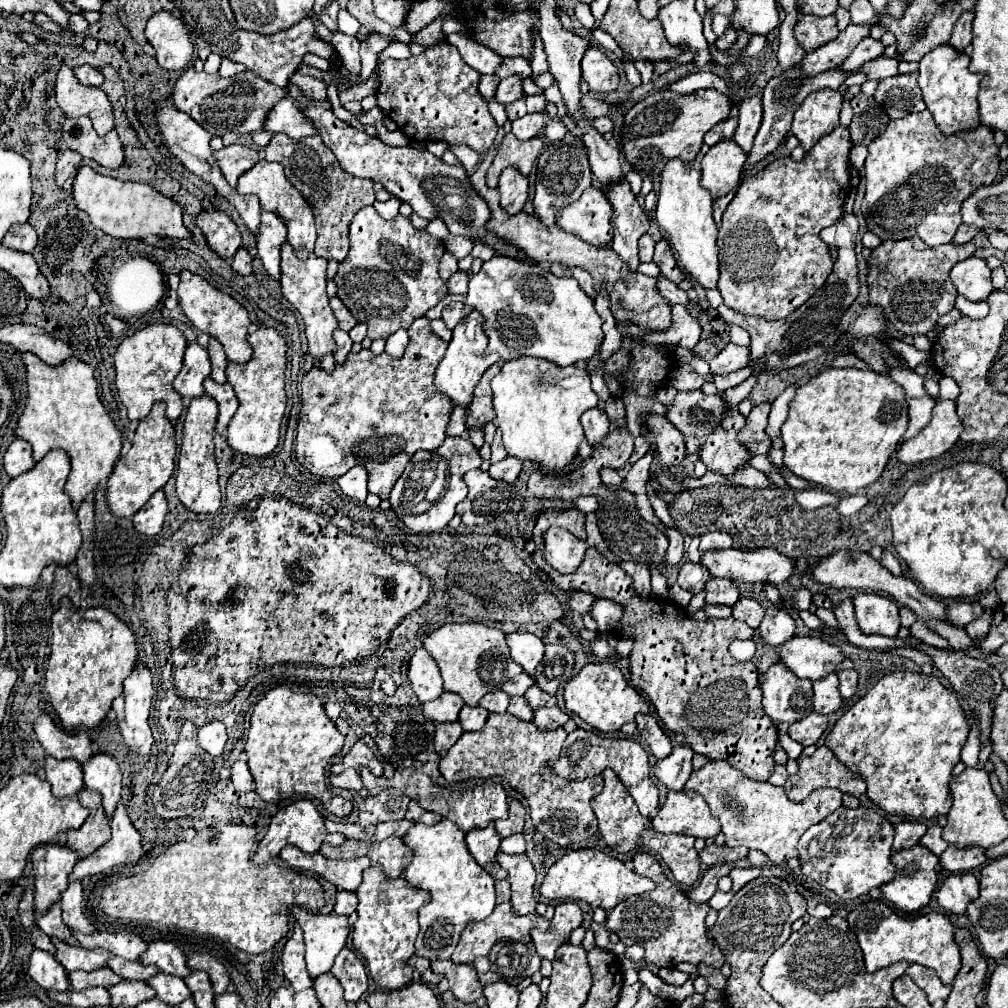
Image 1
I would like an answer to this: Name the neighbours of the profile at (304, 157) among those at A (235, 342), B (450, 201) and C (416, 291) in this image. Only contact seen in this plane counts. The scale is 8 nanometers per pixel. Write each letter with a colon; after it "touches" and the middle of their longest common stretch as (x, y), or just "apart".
A: apart
B: touches (339, 163)
C: touches (348, 231)

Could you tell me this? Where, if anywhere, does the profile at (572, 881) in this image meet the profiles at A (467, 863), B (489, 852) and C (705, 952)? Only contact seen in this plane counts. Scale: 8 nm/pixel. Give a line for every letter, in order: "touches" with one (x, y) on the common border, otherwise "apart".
A: apart
B: apart
C: touches (637, 894)

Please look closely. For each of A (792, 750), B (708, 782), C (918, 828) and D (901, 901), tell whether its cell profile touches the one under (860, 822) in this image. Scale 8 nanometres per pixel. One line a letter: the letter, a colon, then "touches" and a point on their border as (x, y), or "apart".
A: apart
B: touches (809, 827)
C: touches (893, 838)
D: touches (895, 869)

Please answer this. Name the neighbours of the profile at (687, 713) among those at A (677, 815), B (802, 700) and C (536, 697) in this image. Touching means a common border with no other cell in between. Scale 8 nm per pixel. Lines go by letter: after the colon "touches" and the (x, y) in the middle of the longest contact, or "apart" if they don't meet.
A: apart
B: touches (763, 708)
C: apart

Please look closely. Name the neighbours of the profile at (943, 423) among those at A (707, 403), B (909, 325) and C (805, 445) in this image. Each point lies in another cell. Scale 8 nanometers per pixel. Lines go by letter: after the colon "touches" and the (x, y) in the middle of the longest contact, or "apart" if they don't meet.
A: apart
B: apart
C: touches (898, 446)

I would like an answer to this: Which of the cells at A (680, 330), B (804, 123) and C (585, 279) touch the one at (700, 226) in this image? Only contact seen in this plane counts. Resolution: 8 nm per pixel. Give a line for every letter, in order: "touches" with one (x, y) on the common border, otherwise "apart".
A: apart
B: apart
C: apart

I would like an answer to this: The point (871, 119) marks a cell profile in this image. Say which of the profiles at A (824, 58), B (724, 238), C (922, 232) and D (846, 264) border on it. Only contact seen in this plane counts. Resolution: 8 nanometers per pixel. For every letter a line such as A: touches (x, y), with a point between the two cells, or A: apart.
A: apart
B: touches (850, 135)
C: touches (879, 134)
D: apart

